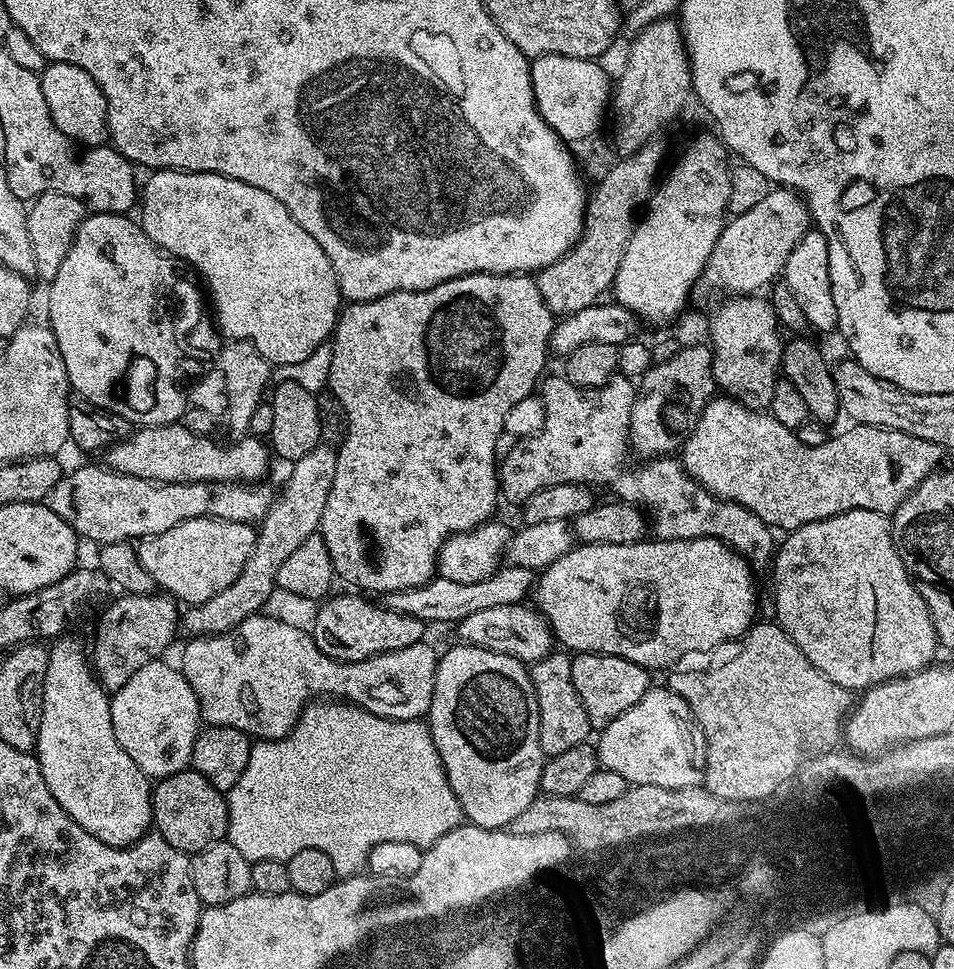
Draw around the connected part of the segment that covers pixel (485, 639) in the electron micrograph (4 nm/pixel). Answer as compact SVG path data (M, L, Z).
M519 603L490 606L490 610L478 610L455 625L456 632L460 635L457 637L463 643L510 654L514 658L523 660L529 666L534 665L553 651L554 637L552 627L548 625L548 621L540 615L539 611L532 606L524 607L528 606Z

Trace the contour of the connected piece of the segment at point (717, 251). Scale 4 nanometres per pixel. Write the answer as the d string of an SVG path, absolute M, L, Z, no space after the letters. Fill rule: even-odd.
M779 186L773 187L766 194L766 198L762 198L762 202L758 202L758 206L750 206L750 210L735 213L735 215L733 215L731 219L729 219L727 223L725 223L724 229L720 231L720 237L718 238L718 242L716 243L716 245L714 246L714 250L710 254L710 258L708 259L708 265L704 267L704 273L702 273L699 278L699 283L702 285L702 288L704 284L704 288L708 292L728 292L724 294L759 293L761 290L767 289L769 285L771 285L773 281L775 281L777 277L779 277L781 273L783 273L786 258L790 258L790 254L794 250L794 246L798 246L798 242L800 241L800 239L803 238L804 235L807 234L808 231L810 231L810 213L805 197L801 196L799 192L793 192L790 188L782 188Z

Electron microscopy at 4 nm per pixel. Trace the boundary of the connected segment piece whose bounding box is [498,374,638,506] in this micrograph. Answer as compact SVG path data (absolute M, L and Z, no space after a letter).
M563 374L545 379L542 399L545 406L545 424L533 436L517 439L508 453L503 453L498 464L500 490L503 499L516 506L523 505L535 492L559 484L591 485L612 468L612 460L604 449L604 440L621 435L626 417L632 409L637 385L629 377L615 375L611 384L601 388L579 388Z

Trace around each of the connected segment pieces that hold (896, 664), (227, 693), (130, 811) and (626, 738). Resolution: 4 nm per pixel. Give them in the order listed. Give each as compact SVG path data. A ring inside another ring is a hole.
M861 508L850 510L825 520L815 520L801 528L791 529L785 536L788 537L785 538L781 548L779 545L774 556L774 567L771 569L771 572L773 571L772 580L776 583L776 616L774 616L774 620L780 625L780 629L796 643L798 650L802 650L802 654L806 654L806 658L810 658L810 662L815 668L822 670L822 674L826 674L826 678L830 678L830 682L838 682L838 686L849 690L857 690L856 688L867 690L874 687L875 684L884 684L888 680L898 679L899 676L909 676L911 672L920 672L937 659L938 641L928 603L924 600L923 591L918 587L917 581L908 571L900 556L900 551L896 548L896 539L892 537L892 522L885 513Z
M257 614L246 618L230 632L217 636L197 636L187 643L178 667L198 698L201 721L214 728L237 728L256 740L281 740L283 736L288 736L313 698L343 698L347 703L365 708L375 716L391 720L418 720L427 717L434 694L438 652L428 642L381 650L375 656L364 657L358 666L349 666L322 654L315 639L305 629L295 629L284 622ZM364 696L376 696L376 704L364 707Z
M65 634L53 643L56 645L51 645L48 648L48 665L46 666L46 674L44 675L44 693L42 694L42 718L40 719L40 729L38 730L34 755L40 762L40 773L42 774L42 778L46 778L46 786L50 790L50 794L54 794L58 806L62 806L62 810L66 810L66 814L70 814L70 818L74 818L74 822L78 822L78 826L82 826L82 830L86 830L94 838L98 838L103 842L103 844L109 844L115 848L127 848L129 844L138 842L143 836L149 835L150 829L153 827L153 785L150 783L149 777L144 776L142 770L138 770L138 766L134 766L134 758L130 758L130 754L126 754L126 750L122 750L122 746L118 746L118 738L114 738L112 702L109 693L100 687L100 682L96 678L85 645L83 648L78 641L71 640L70 637L71 635Z
M649 687L647 694L630 706L626 714L618 714L618 718L614 718L614 722L599 733L599 767L622 774L629 785L650 783L672 788L701 786L704 770L698 763L698 756L696 760L696 751L701 751L702 744L697 729L685 715L687 712L688 704L671 688Z

